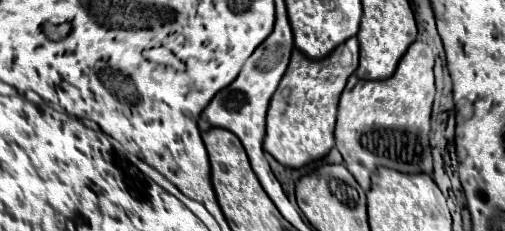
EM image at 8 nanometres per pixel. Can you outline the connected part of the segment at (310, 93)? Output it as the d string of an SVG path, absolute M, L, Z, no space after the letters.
M352 37L338 45L324 59L310 59L294 49L286 75L282 77L268 109L264 149L284 167L300 169L310 161L318 161L334 147L334 123L338 99L344 91L346 79L358 67L358 39Z

